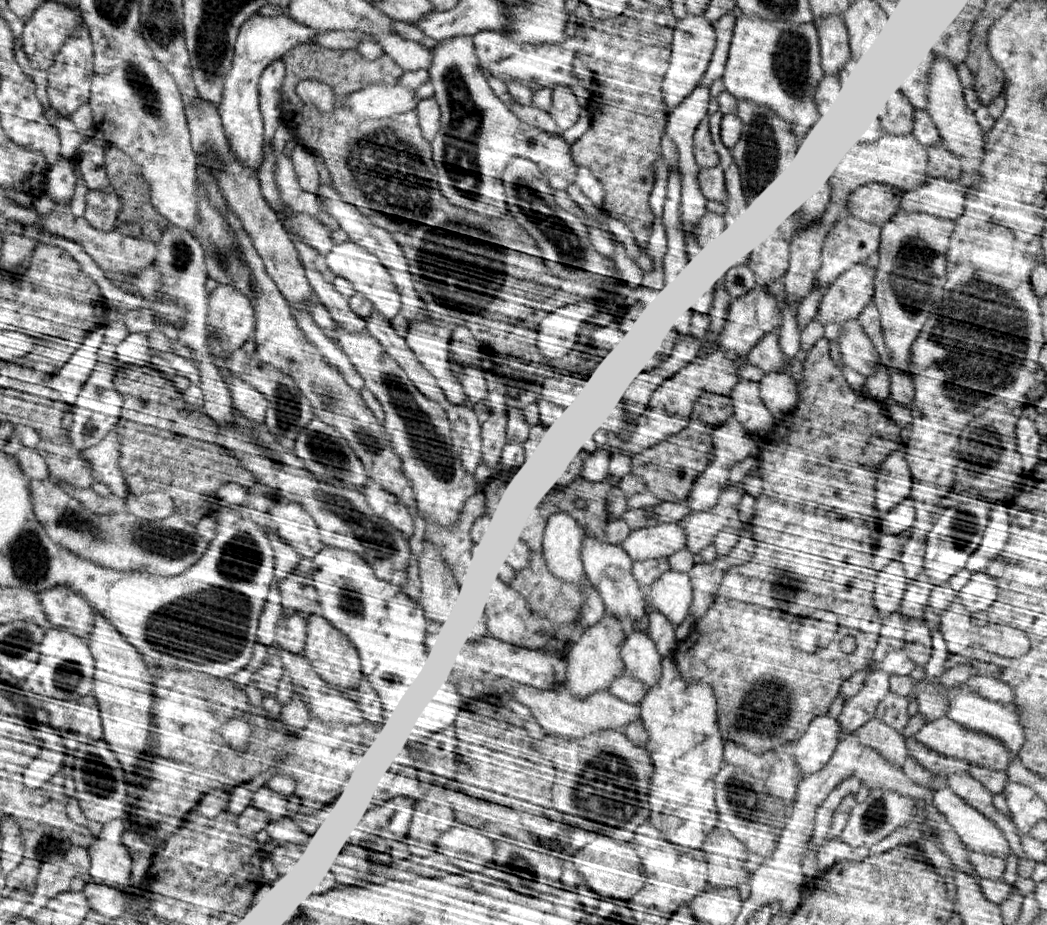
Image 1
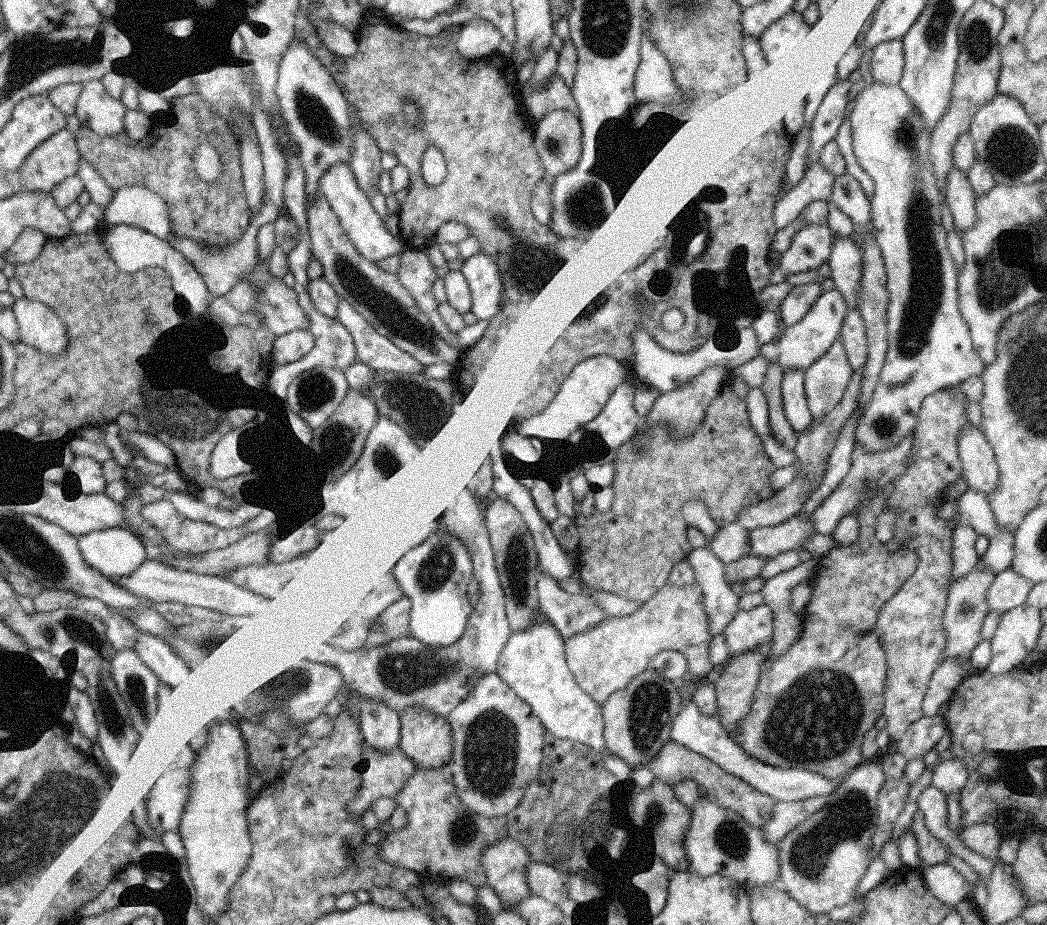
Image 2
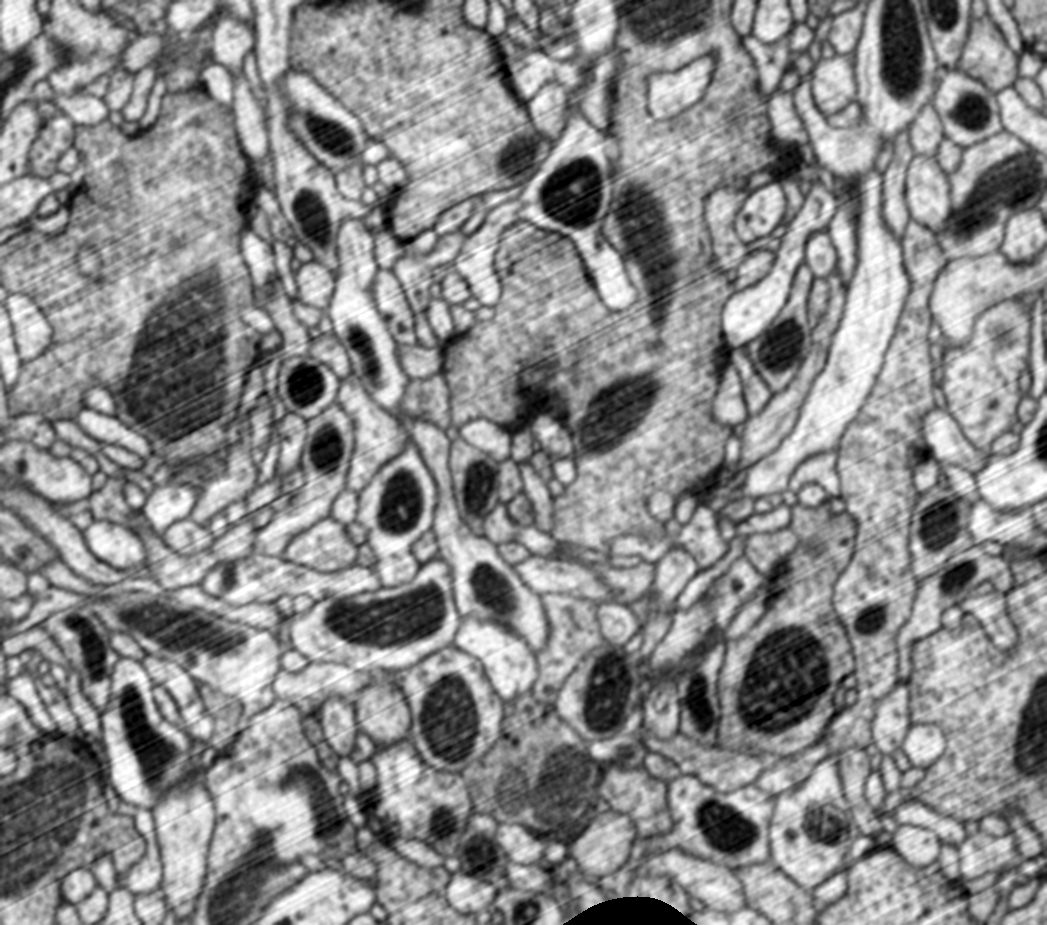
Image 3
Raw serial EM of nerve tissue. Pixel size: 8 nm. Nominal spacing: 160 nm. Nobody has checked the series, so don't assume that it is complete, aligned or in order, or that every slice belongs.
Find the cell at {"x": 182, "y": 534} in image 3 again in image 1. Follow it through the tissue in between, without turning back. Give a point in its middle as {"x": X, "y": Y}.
{"x": 98, "y": 504}

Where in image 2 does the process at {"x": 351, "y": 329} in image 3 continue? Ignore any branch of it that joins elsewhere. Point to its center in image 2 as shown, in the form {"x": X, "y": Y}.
{"x": 363, "y": 225}

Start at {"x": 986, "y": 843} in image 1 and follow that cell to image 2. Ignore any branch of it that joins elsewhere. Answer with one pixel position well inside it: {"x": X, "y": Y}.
{"x": 1005, "y": 900}

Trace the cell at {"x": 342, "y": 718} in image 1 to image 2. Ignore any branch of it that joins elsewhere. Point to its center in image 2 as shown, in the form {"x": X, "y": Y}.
{"x": 383, "y": 774}

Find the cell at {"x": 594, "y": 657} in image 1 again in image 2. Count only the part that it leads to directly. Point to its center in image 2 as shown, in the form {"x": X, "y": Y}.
{"x": 638, "y": 723}

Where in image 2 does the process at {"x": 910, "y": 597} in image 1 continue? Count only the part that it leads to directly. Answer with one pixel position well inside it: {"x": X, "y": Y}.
{"x": 1010, "y": 592}

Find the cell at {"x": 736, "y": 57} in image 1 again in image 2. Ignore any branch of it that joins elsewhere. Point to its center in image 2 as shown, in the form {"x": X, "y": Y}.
{"x": 929, "y": 347}

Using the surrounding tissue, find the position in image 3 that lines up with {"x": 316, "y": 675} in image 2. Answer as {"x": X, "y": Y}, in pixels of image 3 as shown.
{"x": 271, "y": 629}

